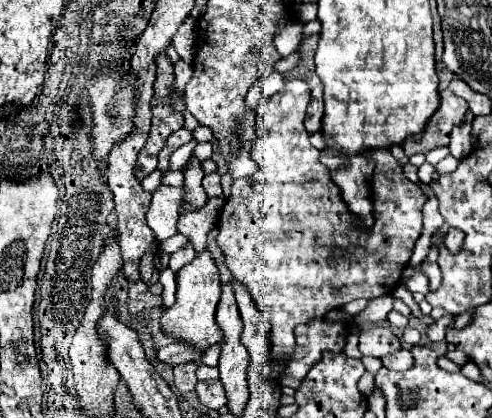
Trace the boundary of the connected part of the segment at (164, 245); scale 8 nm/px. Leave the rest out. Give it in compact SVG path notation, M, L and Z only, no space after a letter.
M176 233L174 237L170 237L170 239L164 239L158 247L160 247L160 251L178 251L182 245L186 245L186 237L184 235L180 235L180 233Z

